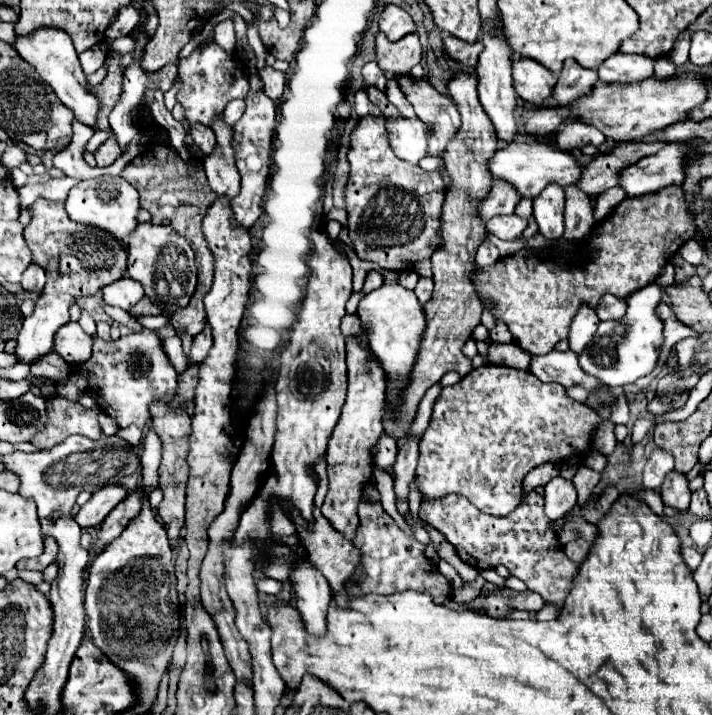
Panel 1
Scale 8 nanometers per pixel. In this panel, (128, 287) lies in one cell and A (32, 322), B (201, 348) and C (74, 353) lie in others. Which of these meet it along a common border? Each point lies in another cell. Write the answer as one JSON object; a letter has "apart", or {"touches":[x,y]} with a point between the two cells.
{"A":{"touches":[113,282]},"B":"apart","C":"apart"}

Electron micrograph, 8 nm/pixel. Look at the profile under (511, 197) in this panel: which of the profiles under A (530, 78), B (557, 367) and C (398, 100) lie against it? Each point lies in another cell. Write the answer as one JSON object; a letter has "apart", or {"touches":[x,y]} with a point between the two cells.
{"A":"apart","B":"apart","C":"apart"}

